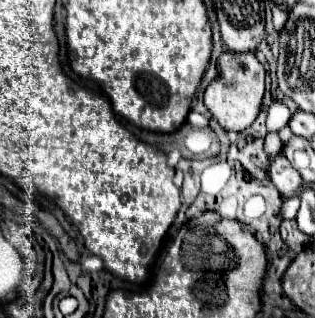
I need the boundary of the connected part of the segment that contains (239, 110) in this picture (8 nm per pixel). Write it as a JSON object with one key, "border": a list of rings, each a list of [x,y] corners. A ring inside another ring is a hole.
{"border":[[[225,51],[217,59],[217,77],[207,85],[203,103],[211,111],[213,119],[225,131],[243,131],[261,111],[261,99],[265,93],[265,69],[257,61],[255,53],[229,53]]]}

